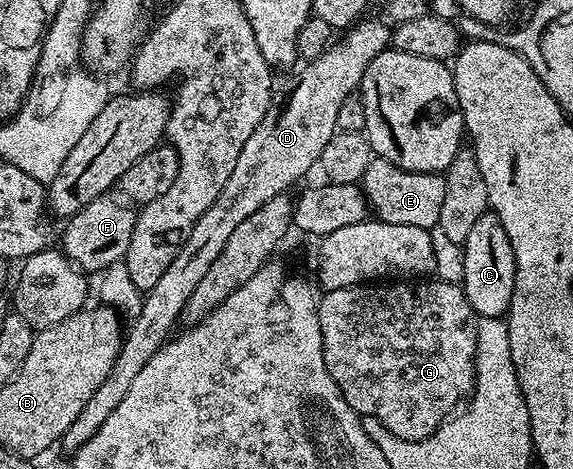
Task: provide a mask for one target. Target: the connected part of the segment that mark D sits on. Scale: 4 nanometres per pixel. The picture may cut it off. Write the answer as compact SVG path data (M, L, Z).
M371 16L356 23L343 35L344 42L333 41L322 56L311 59L308 66L300 74L300 79L292 86L292 91L284 98L284 103L274 104L266 112L262 124L254 128L250 140L238 155L238 164L234 164L234 172L230 172L230 180L226 180L226 188L218 192L218 200L198 216L194 228L190 228L190 236L180 246L179 252L170 260L170 268L158 276L158 284L143 295L142 308L131 319L132 327L127 327L120 343L120 351L116 357L114 368L108 379L90 396L90 400L78 412L78 420L64 433L62 446L68 452L74 452L102 424L106 416L122 404L126 392L130 392L130 384L134 384L138 372L146 368L150 356L158 352L164 343L173 337L180 322L180 313L184 305L194 296L194 288L198 288L198 280L210 272L210 264L218 260L226 240L234 233L234 228L246 220L246 216L258 212L266 200L274 200L274 196L291 191L291 186L299 178L307 176L319 163L322 148L330 144L337 134L336 121L338 108L342 108L342 100L346 96L357 93L366 68L370 68L370 60L382 51L389 49L392 40L392 30L387 21L379 22Z

